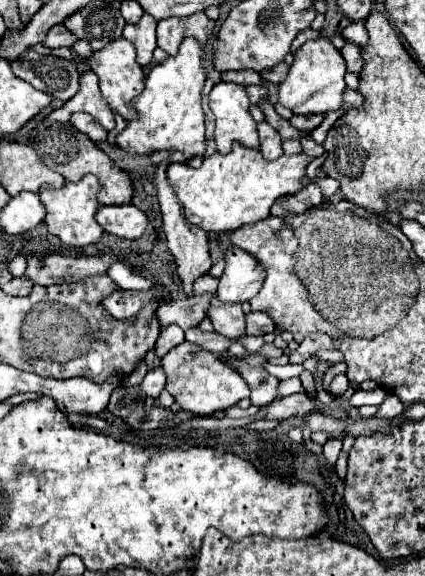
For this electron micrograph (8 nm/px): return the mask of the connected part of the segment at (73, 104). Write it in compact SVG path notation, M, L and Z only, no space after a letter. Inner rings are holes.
M85 71L79 79L79 91L73 99L69 99L67 103L63 103L63 107L55 109L51 115L45 117L45 123L65 123L69 119L71 113L77 113L77 111L83 111L83 113L89 113L95 117L95 121L111 131L115 127L115 119L113 119L113 111L111 107L107 105L105 99L101 99L101 91L99 91L99 85L97 85L97 75L93 71Z

